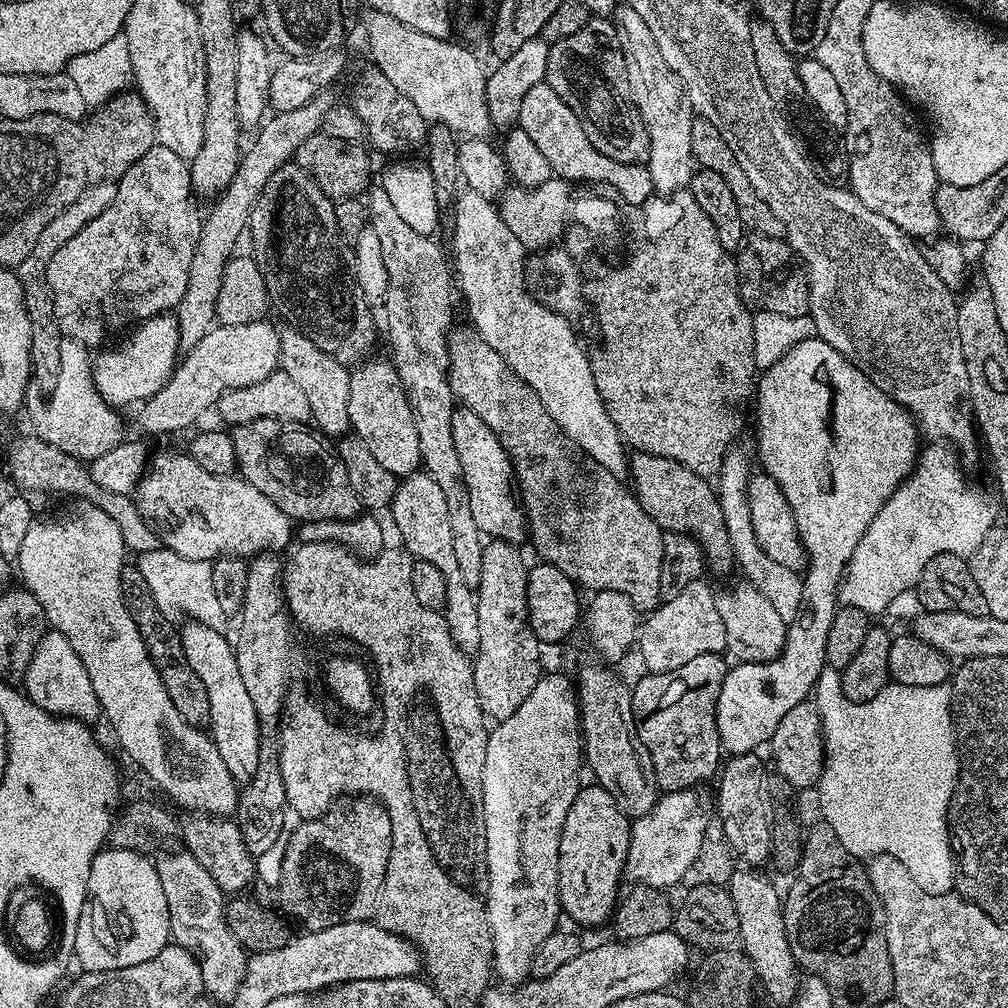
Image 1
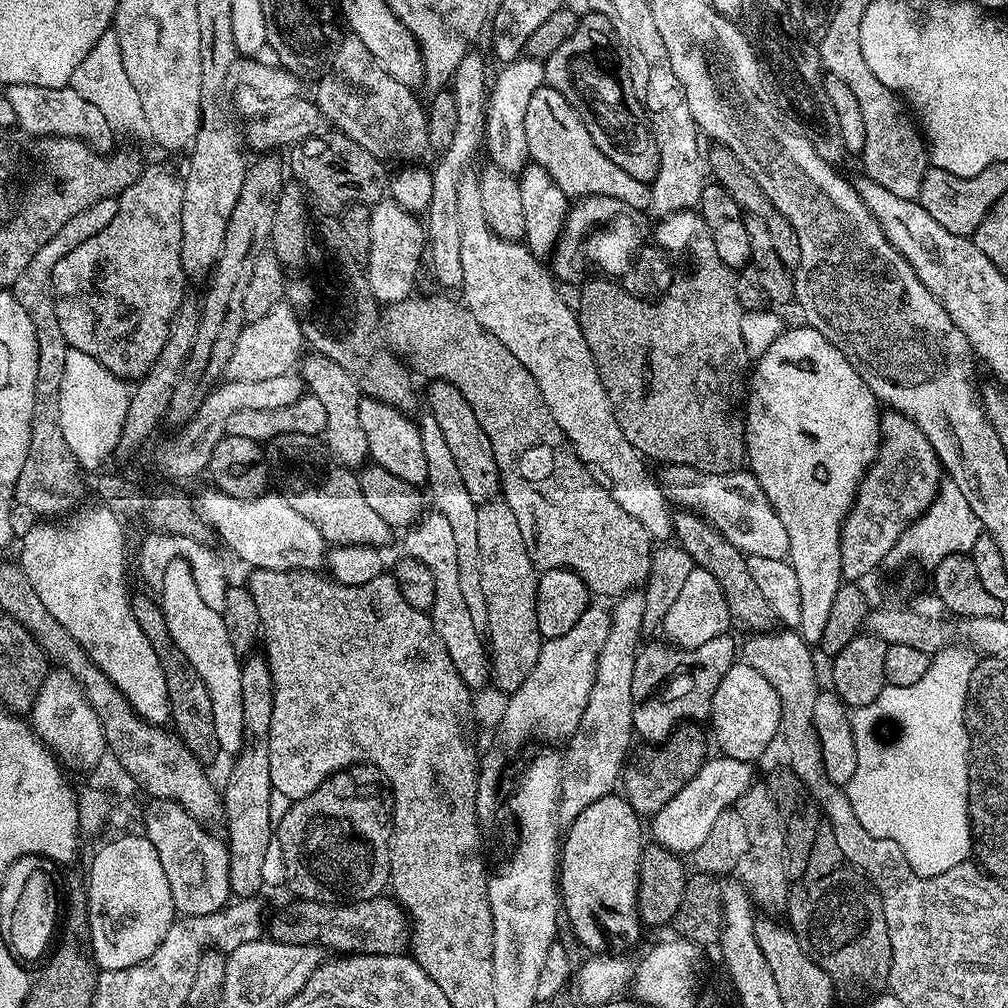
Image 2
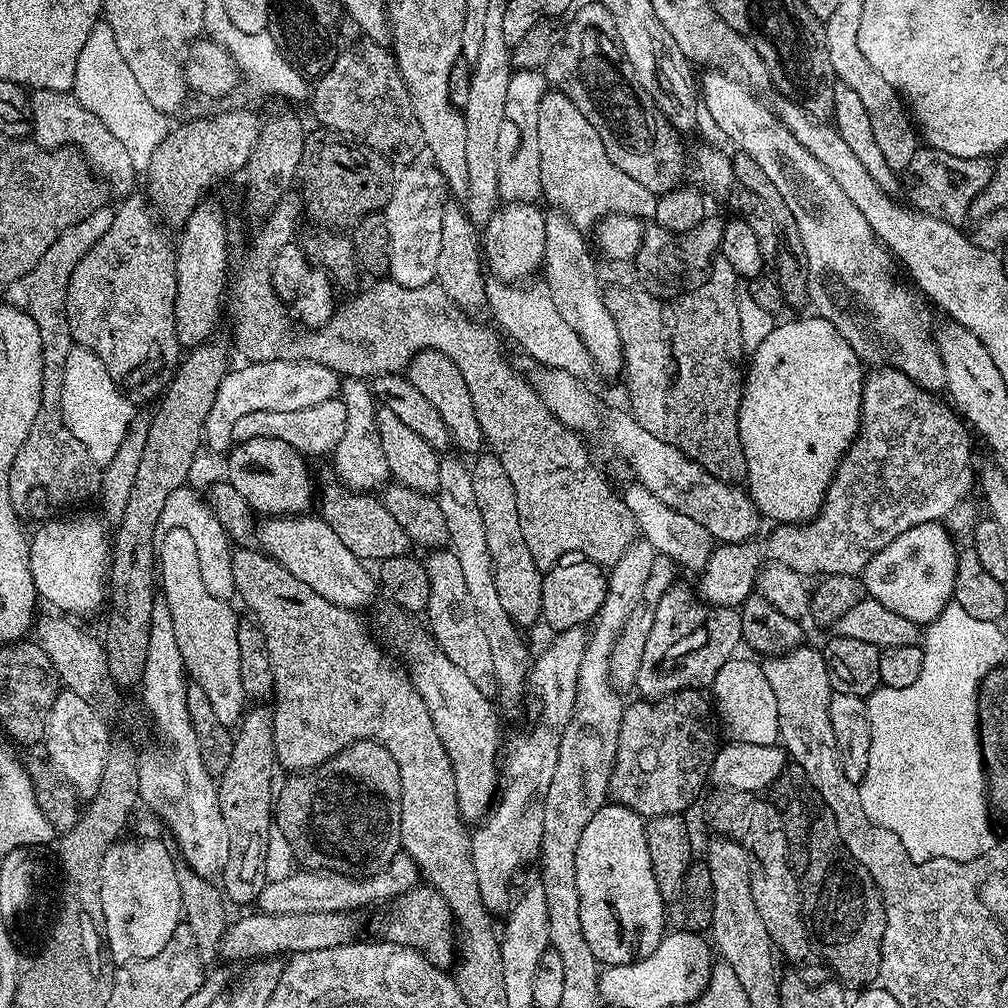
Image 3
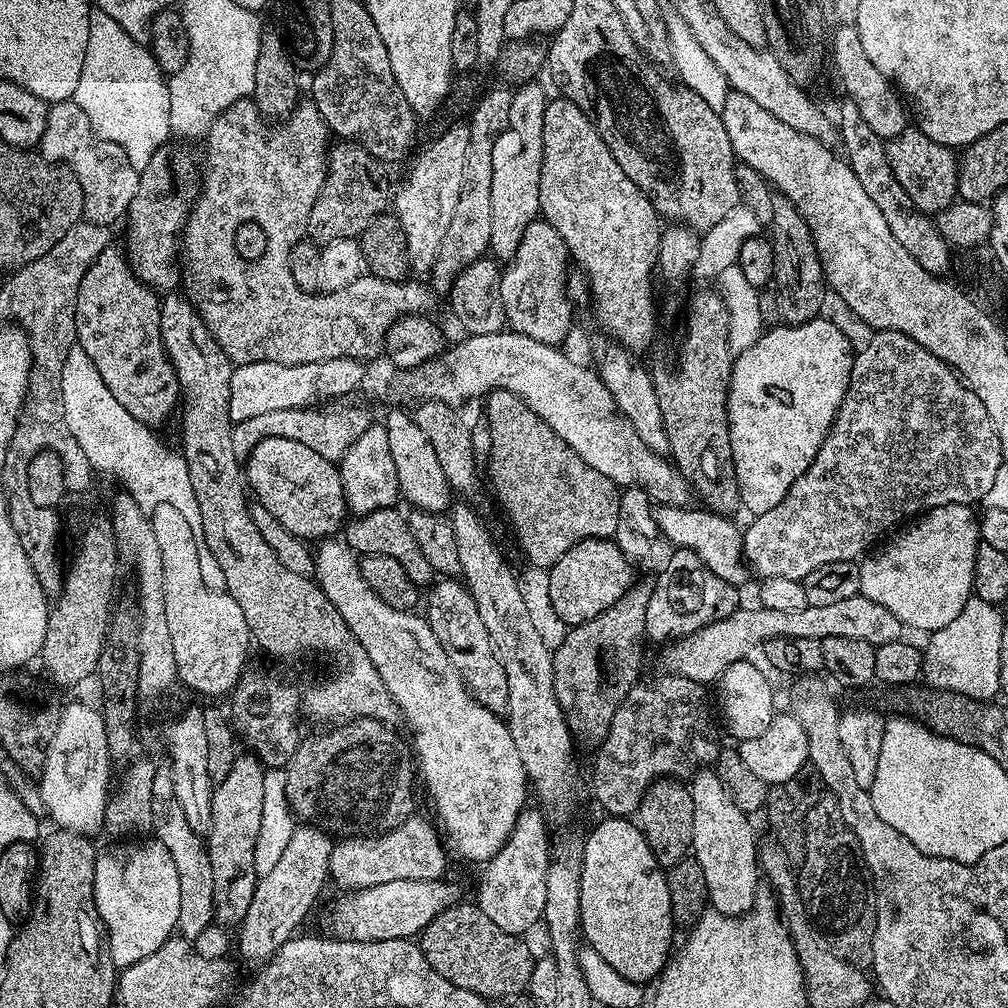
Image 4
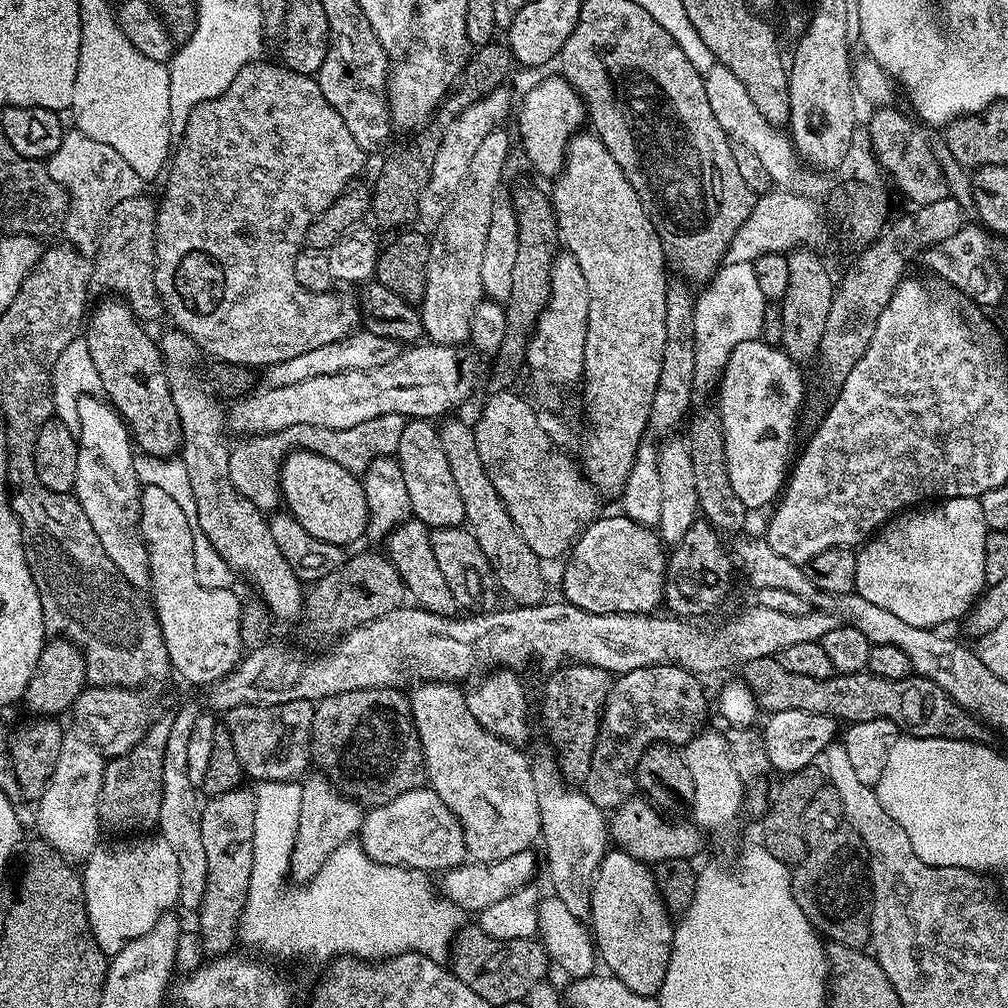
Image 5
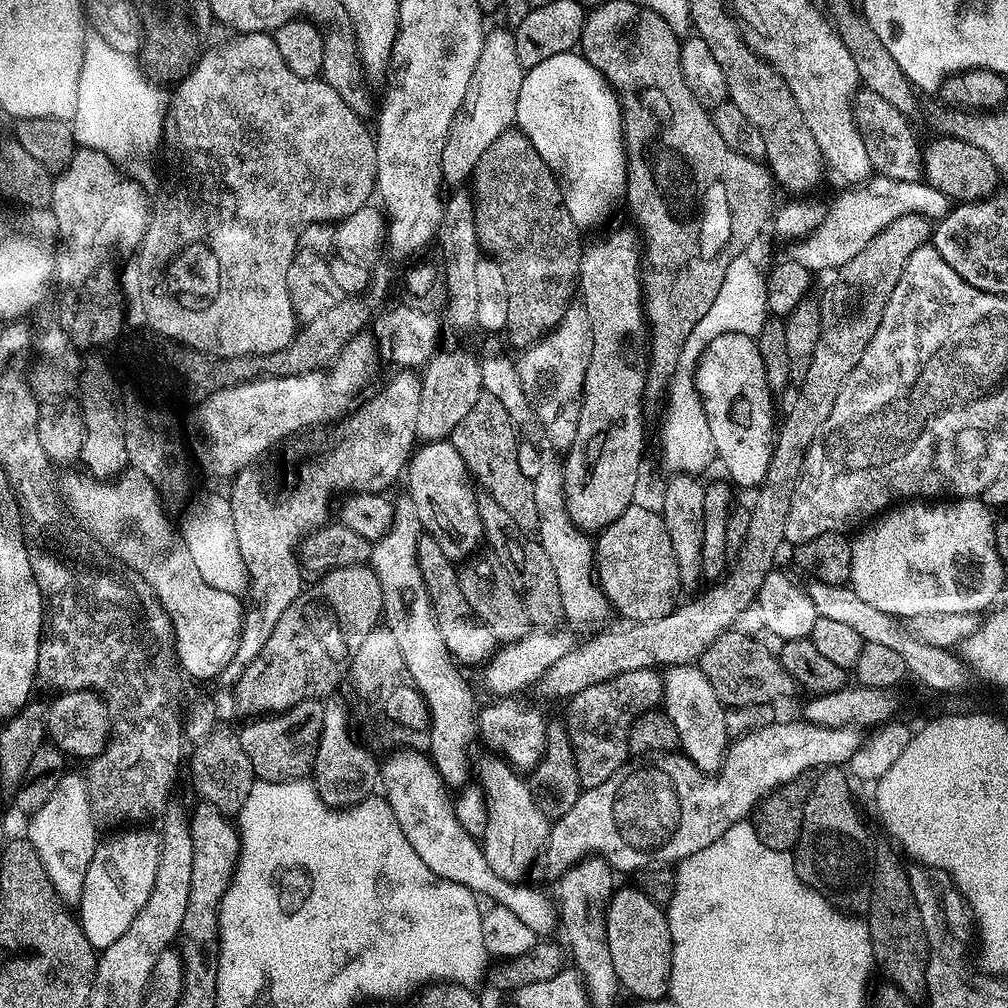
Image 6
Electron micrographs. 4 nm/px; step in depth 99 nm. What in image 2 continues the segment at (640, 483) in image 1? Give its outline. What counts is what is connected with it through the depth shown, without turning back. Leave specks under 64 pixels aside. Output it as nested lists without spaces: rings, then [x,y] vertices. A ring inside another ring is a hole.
[[[680,510],[672,517],[672,531],[680,547],[686,550],[686,554],[690,554],[693,565],[710,570],[726,598],[729,617],[735,623],[737,620],[742,627],[749,628],[747,631],[752,634],[769,631],[777,623],[774,610],[770,610],[770,602],[766,602],[754,578],[750,578],[748,556],[726,542],[724,535],[709,520],[692,510]]]

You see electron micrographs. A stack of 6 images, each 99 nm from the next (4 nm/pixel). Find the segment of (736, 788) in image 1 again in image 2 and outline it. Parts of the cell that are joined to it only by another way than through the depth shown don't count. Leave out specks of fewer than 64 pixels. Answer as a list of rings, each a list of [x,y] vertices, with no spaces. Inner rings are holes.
[[[754,782],[744,794],[740,796],[740,799],[736,801],[734,809],[741,818],[743,823],[743,829],[748,839],[748,845],[746,846],[746,852],[738,858],[737,866],[735,868],[735,875],[740,875],[739,883],[743,887],[747,888],[749,896],[752,897],[753,903],[760,909],[765,908],[765,913],[768,914],[780,914],[787,909],[790,903],[790,897],[788,897],[788,883],[790,883],[790,877],[786,870],[786,862],[784,861],[784,822],[785,817],[782,815],[782,808],[772,801],[773,789],[764,782]]]

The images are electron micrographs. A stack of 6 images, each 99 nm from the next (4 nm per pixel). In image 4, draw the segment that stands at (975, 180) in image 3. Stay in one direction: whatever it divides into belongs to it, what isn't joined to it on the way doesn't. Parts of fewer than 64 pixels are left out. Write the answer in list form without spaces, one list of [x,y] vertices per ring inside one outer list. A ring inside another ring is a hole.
[[[909,126],[902,134],[887,141],[888,161],[890,170],[894,170],[894,178],[898,178],[902,190],[910,194],[910,202],[920,212],[935,214],[948,208],[957,199],[960,165],[958,156],[953,149],[944,144],[936,144],[919,127]]]

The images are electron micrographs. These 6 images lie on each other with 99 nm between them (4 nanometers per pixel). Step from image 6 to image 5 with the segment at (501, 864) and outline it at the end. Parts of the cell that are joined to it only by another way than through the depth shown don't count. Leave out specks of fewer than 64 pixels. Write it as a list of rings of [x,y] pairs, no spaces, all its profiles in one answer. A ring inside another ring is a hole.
[[[455,683],[417,684],[420,685],[410,692],[410,707],[424,755],[424,774],[427,783],[460,820],[468,856],[482,864],[493,864],[510,854],[529,851],[532,843],[541,839],[538,794],[534,790],[529,757],[524,757],[517,745],[508,744],[478,726],[478,718],[464,705],[465,693],[459,692]]]

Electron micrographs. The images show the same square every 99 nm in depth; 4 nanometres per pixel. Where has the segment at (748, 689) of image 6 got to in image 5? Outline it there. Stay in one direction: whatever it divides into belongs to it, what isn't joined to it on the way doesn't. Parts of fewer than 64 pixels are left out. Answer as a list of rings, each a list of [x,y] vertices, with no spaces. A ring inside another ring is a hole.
[[[764,656],[761,660],[753,660],[747,665],[746,683],[756,696],[756,703],[765,713],[781,712],[782,710],[806,710],[810,714],[833,716],[838,722],[857,724],[871,720],[889,720],[894,722],[898,730],[903,730],[909,736],[922,738],[946,738],[953,740],[970,740],[980,742],[985,739],[986,725],[977,720],[942,686],[934,686],[924,676],[915,674],[891,680],[878,678],[865,670],[846,674],[833,674],[830,678],[806,678],[802,674],[790,674],[779,659]]]

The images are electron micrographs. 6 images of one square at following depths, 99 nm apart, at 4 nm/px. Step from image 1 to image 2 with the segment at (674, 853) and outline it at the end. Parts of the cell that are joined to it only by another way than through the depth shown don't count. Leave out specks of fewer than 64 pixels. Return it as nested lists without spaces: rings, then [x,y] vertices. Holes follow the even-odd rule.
[[[723,754],[714,756],[705,759],[704,765],[698,770],[698,774],[694,774],[694,778],[690,778],[690,782],[686,782],[682,786],[682,790],[678,790],[678,794],[674,794],[674,798],[670,798],[670,802],[666,802],[666,806],[662,806],[662,810],[658,810],[655,816],[651,817],[651,839],[653,836],[656,839],[655,843],[667,852],[677,854],[691,854],[694,852],[698,846],[701,846],[702,842],[708,839],[710,830],[714,827],[715,819],[722,814],[724,809],[731,809],[736,801],[740,799],[740,796],[754,783],[753,765],[749,761],[730,758]]]

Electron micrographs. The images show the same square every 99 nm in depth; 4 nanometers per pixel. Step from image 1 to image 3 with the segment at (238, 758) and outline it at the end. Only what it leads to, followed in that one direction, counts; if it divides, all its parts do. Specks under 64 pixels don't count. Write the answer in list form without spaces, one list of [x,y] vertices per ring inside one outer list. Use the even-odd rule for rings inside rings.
[[[172,527],[158,540],[158,584],[162,589],[162,600],[170,610],[170,618],[174,618],[174,638],[178,638],[178,650],[182,650],[185,673],[191,683],[206,690],[206,698],[210,698],[218,722],[232,730],[244,719],[246,711],[239,670],[238,634],[241,621],[236,620],[236,612],[229,601],[214,598],[214,594],[210,594],[202,583],[198,550],[194,547],[194,538],[190,538],[190,530]]]

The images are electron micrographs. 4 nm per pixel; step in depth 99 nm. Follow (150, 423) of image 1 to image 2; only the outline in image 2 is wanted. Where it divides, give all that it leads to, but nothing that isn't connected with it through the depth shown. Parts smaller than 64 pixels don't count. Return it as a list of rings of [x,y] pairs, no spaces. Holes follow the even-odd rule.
[[[287,299],[280,300],[262,318],[245,323],[242,334],[238,334],[238,346],[234,346],[234,354],[228,363],[227,379],[254,382],[276,378],[289,372],[296,366],[296,362],[299,363],[300,352],[305,342],[300,319],[291,303]]]

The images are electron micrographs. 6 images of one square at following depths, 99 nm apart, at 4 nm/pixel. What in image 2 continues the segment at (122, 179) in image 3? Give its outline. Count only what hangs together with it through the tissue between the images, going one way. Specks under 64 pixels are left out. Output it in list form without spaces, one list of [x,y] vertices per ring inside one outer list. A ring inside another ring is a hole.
[[[10,84],[6,88],[10,106],[14,106],[16,124],[19,131],[30,136],[72,136],[83,140],[91,148],[105,154],[113,151],[114,133],[110,122],[102,115],[102,110],[94,102],[86,102],[78,90],[71,86],[51,88],[50,86],[30,86],[29,84]]]

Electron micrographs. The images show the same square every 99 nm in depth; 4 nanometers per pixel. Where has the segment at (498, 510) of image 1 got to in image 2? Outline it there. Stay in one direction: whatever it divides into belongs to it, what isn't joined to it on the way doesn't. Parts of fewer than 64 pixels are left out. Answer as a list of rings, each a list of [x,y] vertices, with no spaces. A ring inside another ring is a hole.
[[[433,379],[428,388],[427,407],[438,418],[438,426],[446,437],[446,446],[454,454],[454,462],[458,462],[458,470],[462,473],[462,482],[466,482],[466,490],[470,490],[470,498],[478,506],[488,500],[497,499],[501,495],[502,485],[498,462],[494,462],[494,446],[490,446],[490,438],[486,438],[486,430],[478,423],[478,414],[466,402],[466,394],[458,390],[449,380]]]

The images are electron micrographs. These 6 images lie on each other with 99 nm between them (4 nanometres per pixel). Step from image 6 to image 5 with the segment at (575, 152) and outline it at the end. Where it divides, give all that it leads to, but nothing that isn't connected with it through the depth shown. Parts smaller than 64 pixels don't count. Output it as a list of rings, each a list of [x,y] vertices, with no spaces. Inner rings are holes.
[[[553,74],[552,77],[549,78],[549,80],[544,80],[541,82],[541,84],[536,84],[533,86],[532,89],[529,90],[528,93],[524,96],[524,101],[519,101],[518,104],[518,112],[520,108],[520,140],[522,143],[524,143],[524,152],[526,155],[528,155],[528,160],[530,163],[533,164],[534,167],[537,168],[538,171],[541,172],[544,176],[549,176],[549,178],[555,178],[559,176],[561,168],[564,167],[564,154],[568,150],[568,142],[572,139],[573,136],[577,135],[581,131],[580,128],[583,126],[585,127],[586,124],[586,109],[584,107],[583,100],[580,99],[580,96],[578,93],[572,89],[572,85],[568,83],[567,80],[561,78],[559,75]]]

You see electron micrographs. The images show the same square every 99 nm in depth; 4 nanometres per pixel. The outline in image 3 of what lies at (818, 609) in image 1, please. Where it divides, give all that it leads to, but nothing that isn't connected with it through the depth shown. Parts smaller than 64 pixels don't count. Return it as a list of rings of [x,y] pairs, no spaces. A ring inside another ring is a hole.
[[[815,314],[804,316],[801,320],[788,320],[785,324],[784,321],[777,323],[776,328],[770,330],[770,334],[763,340],[762,346],[758,346],[751,353],[744,378],[742,402],[738,410],[738,434],[742,442],[742,450],[746,454],[746,470],[748,471],[746,491],[756,509],[760,511],[761,517],[768,519],[769,516],[770,519],[776,520],[772,522],[780,524],[795,524],[811,520],[820,511],[832,476],[836,473],[836,467],[839,466],[840,459],[844,457],[860,430],[860,407],[862,406],[862,390],[865,379],[865,365],[858,353],[850,346],[850,342],[846,342],[846,338],[842,338],[842,334],[830,321]],[[740,659],[728,660],[726,666],[718,670],[714,682],[710,685],[715,715],[719,723],[720,720],[724,723],[729,741],[754,746],[776,744],[780,727],[778,726],[778,702],[774,698],[774,690],[770,685],[758,682],[758,664],[752,660]]]

